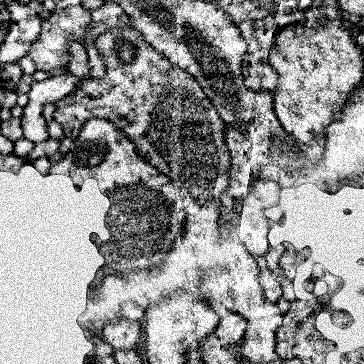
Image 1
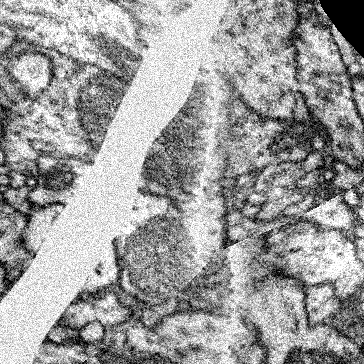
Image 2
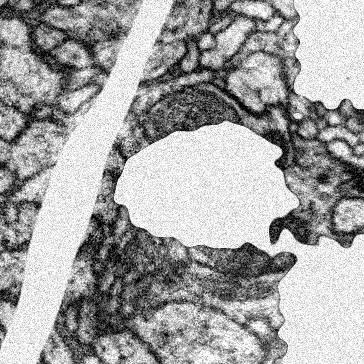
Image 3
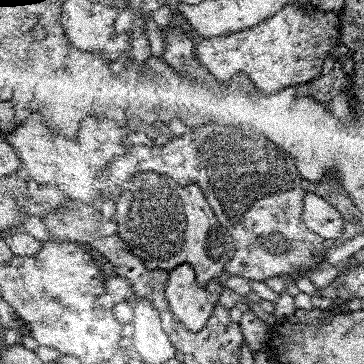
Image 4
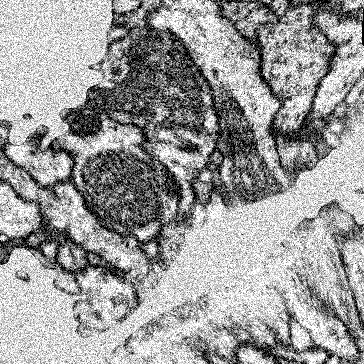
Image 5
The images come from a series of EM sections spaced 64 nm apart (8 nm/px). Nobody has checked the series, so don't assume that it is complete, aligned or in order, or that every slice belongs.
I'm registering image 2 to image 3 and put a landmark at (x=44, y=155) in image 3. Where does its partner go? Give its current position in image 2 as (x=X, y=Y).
(x=317, y=249)

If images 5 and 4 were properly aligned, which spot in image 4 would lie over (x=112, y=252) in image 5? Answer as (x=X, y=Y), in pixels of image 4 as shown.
(x=111, y=249)

